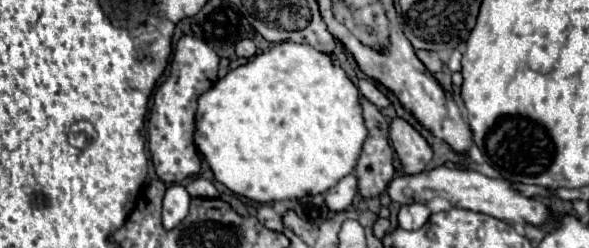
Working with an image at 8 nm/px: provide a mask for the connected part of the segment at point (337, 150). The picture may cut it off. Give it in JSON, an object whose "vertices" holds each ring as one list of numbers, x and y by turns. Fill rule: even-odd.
{"vertices":[[281,42,281,44,275,44,267,52,261,52,257,56,253,56,245,66,229,70,227,76,223,76,205,94,201,94,199,108,197,108,197,114,195,114,195,134,193,134,195,146,203,154,205,162,211,166,215,180,221,182,223,186,227,186,237,196,245,196,245,198,249,198,253,202,261,202,261,204,279,202,279,200,297,200,297,198,303,198,307,194,327,192,341,178,345,178,347,174,351,174,355,170,355,164,357,164,357,158,361,154,361,146,363,146,365,138,367,138,367,128,363,124,361,106,359,106,359,90,355,88,355,84,347,78,343,68,339,68,331,62,329,54,317,52,311,46,295,44,295,42]]}

